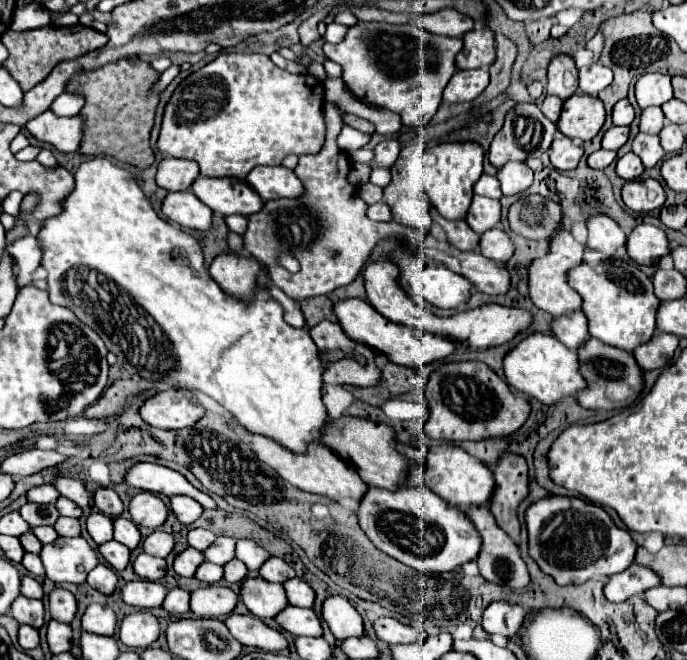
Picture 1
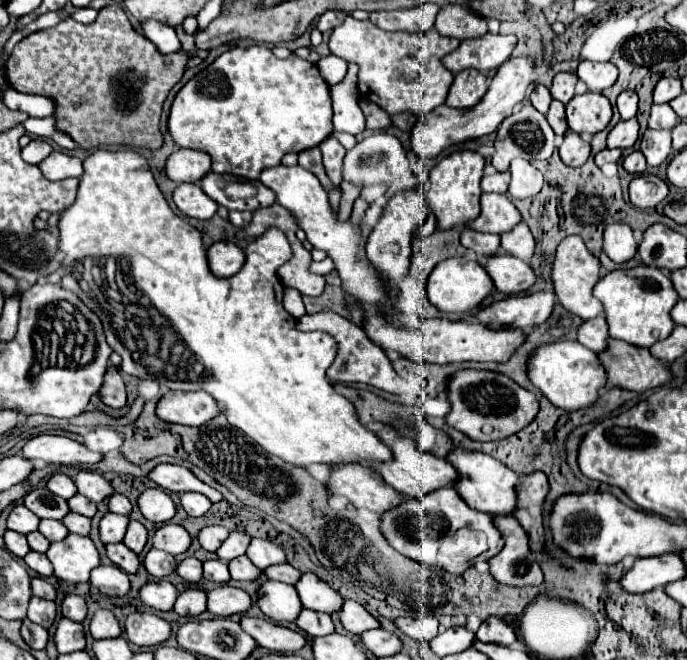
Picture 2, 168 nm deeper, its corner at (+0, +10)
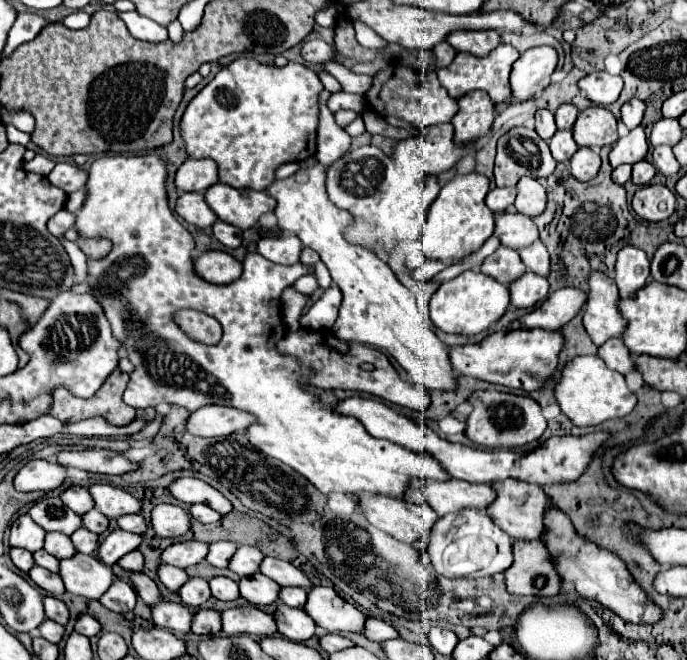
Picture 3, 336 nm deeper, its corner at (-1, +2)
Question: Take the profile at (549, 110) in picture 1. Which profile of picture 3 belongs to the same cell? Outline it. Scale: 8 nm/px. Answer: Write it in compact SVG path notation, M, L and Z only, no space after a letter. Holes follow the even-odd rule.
M557 131L549 141L549 149L557 163L567 163L575 155L575 149L579 149L579 145L575 145L571 131Z

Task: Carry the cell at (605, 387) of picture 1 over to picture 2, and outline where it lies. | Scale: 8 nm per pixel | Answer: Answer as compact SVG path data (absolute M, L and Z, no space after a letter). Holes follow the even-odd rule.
M608 339L608 347L598 353L598 359L606 369L610 387L642 393L670 381L668 367L656 361L648 349L618 339Z

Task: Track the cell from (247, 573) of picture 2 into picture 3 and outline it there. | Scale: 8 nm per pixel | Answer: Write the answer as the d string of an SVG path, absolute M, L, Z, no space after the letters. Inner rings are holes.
M257 573L255 577L243 577L239 581L239 591L241 597L245 597L249 603L253 605L271 605L279 599L279 585L275 585L275 581L271 581L269 577L265 577L263 573Z

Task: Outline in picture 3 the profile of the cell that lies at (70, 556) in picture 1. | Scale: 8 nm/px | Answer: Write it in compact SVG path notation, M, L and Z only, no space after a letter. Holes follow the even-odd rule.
M77 553L77 557L61 561L61 579L69 593L99 599L115 581L115 573L111 567L95 561L93 555Z

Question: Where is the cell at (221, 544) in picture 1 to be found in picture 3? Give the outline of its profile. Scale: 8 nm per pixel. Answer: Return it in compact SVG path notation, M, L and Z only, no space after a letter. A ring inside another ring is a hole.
M243 545L233 555L233 559L229 563L229 569L235 571L237 575L241 575L241 577L251 577L251 575L259 573L259 565L261 565L263 557L265 555L259 549L249 547L249 545Z

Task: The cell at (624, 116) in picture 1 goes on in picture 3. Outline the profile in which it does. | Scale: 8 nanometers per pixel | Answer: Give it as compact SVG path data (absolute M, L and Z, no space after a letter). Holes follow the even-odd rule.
M631 99L621 107L621 121L625 123L627 129L635 129L641 123L645 107L647 107L645 101L639 101L639 99Z

